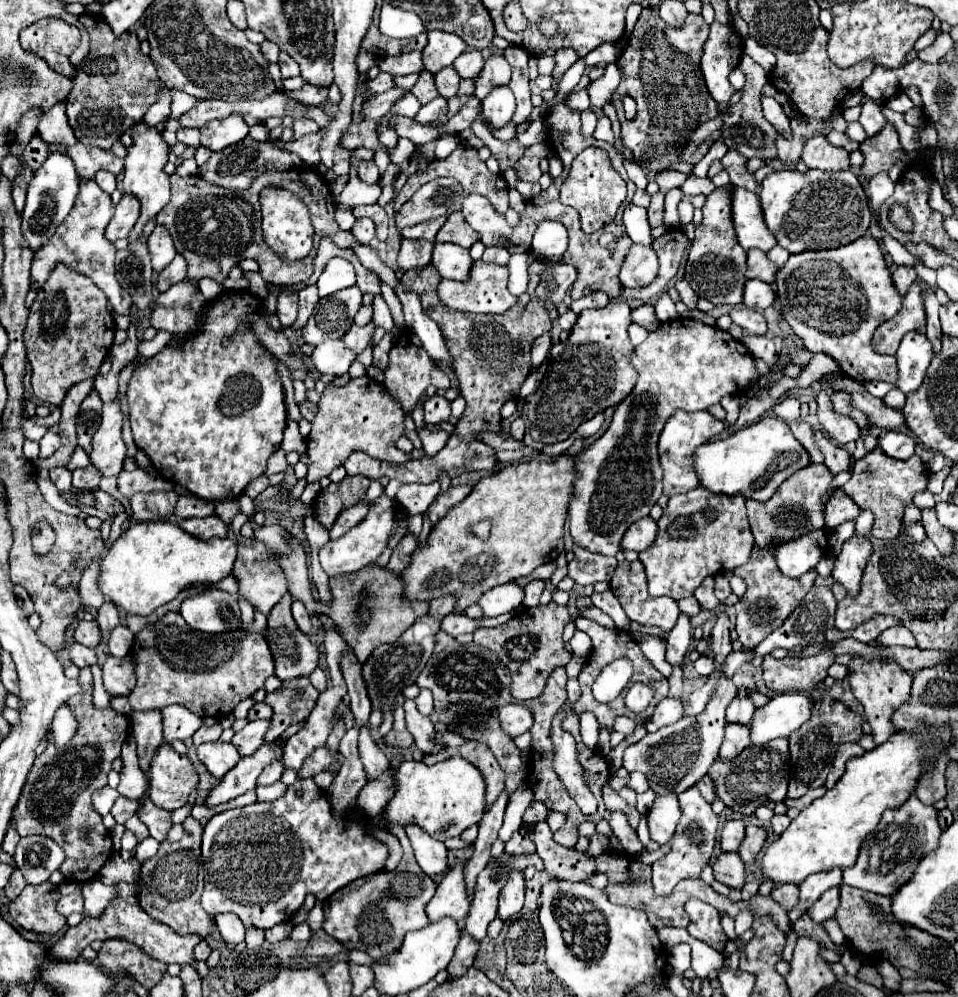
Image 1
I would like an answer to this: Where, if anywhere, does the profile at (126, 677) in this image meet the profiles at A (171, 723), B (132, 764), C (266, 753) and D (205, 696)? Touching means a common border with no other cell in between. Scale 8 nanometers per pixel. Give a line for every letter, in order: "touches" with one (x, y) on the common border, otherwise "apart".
A: apart
B: apart
C: apart
D: touches (135, 683)

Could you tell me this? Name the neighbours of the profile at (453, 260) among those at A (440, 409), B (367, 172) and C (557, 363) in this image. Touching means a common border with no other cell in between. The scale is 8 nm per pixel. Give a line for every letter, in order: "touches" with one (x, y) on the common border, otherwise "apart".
A: apart
B: apart
C: apart

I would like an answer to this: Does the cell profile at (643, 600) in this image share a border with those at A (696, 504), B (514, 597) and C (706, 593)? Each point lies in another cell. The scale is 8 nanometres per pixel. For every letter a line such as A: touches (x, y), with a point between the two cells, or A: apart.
A: touches (647, 585)
B: apart
C: apart

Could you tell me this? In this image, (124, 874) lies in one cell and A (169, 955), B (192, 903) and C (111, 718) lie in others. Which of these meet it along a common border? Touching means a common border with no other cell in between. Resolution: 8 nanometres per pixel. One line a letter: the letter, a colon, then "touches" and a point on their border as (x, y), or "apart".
A: touches (126, 881)
B: touches (139, 873)
C: touches (100, 867)

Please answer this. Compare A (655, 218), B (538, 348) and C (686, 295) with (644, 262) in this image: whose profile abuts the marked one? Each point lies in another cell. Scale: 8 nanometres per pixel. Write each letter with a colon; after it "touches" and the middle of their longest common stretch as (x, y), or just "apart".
A: apart
B: apart
C: apart

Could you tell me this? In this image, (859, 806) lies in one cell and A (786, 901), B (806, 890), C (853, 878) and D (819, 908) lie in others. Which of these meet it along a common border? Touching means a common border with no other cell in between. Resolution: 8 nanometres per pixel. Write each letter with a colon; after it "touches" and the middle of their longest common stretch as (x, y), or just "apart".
A: touches (787, 883)
B: touches (818, 872)
C: touches (875, 828)
D: apart

